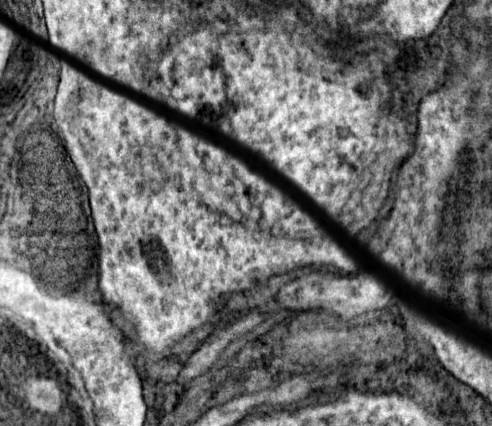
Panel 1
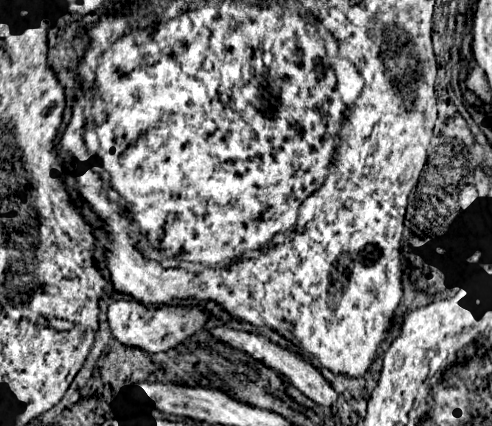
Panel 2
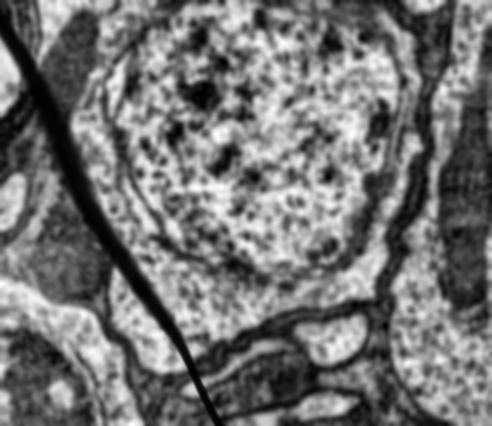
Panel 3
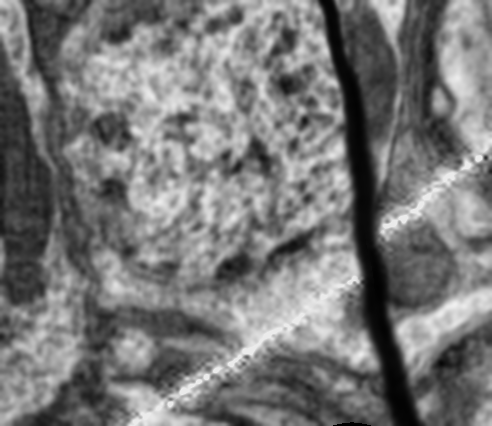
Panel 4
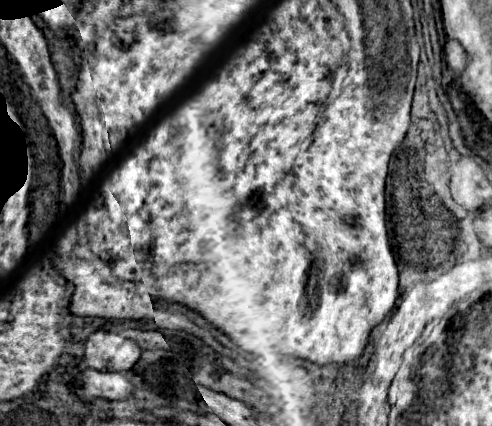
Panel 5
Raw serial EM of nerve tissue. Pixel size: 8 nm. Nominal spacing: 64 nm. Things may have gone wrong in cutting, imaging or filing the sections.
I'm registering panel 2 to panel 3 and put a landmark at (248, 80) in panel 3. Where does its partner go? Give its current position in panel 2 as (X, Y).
(227, 74)

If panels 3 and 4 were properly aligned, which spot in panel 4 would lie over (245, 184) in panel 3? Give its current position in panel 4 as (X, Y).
(242, 174)

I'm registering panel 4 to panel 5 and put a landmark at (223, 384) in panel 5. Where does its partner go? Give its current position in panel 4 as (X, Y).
(264, 393)

